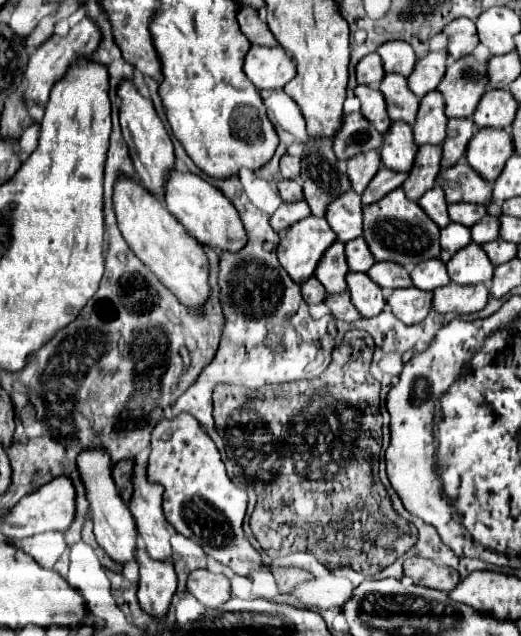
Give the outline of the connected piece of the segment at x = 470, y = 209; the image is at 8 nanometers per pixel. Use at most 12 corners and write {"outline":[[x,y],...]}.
{"outline":[[449,204],[451,222],[471,228],[485,216],[479,204]]}

